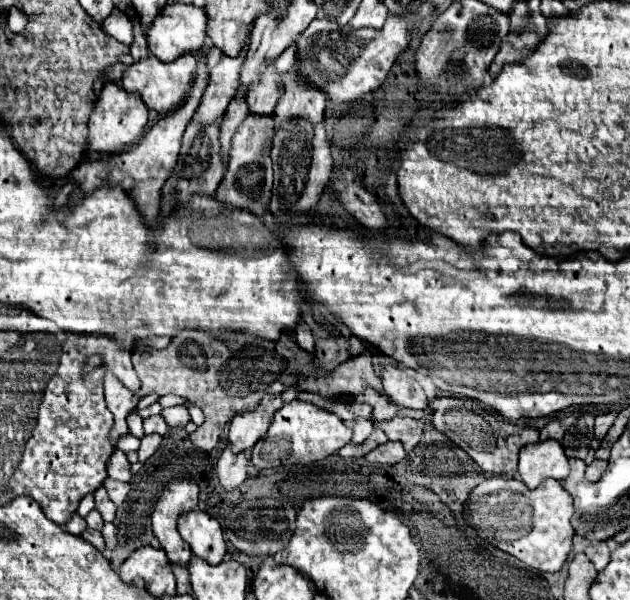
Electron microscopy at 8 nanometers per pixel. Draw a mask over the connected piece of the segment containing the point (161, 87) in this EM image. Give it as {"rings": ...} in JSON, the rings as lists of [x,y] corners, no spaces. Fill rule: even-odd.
{"rings":[[[190,54],[178,58],[170,64],[160,62],[154,56],[148,56],[146,60],[140,60],[140,62],[132,64],[130,68],[126,68],[126,72],[122,74],[122,88],[126,92],[138,92],[148,110],[154,110],[154,112],[166,116],[166,114],[172,114],[174,110],[178,110],[180,102],[186,100],[186,92],[192,88],[192,82],[194,82],[192,70],[196,70],[196,60]],[[160,94],[164,94],[164,98]]]}

